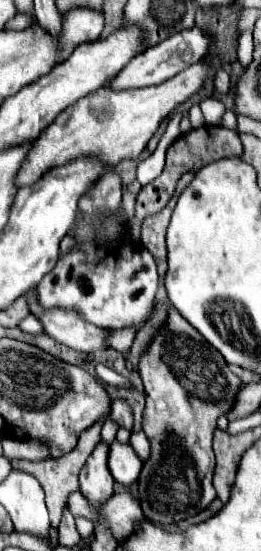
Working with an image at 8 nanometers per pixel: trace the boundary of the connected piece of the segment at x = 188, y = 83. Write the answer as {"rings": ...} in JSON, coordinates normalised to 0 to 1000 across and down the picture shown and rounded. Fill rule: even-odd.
{"rings":[[[766,109],[759,116],[736,116],[728,123],[697,127],[690,134],[644,142],[621,152],[598,156],[552,156],[552,160],[498,160],[498,163],[429,163],[391,160],[375,167],[352,167],[345,174],[284,185],[245,203],[261,211],[222,211],[130,258],[100,294],[77,305],[69,316],[69,338],[115,338],[130,334],[184,305],[261,298],[261,290],[330,287],[330,283],[375,283],[391,287],[391,298],[414,305],[444,301],[467,290],[529,287],[544,272],[559,269],[567,254],[605,236],[613,221],[636,218],[674,203],[690,189],[728,181],[743,171],[759,171],[797,142],[797,113]]]}

